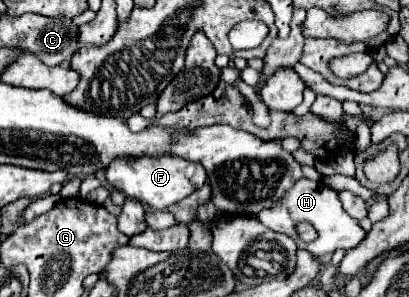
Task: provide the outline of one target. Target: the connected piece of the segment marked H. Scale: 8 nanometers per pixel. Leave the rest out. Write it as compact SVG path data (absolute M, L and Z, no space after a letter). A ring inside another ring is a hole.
M306 177L298 179L278 201L274 207L270 209L262 209L260 213L254 215L254 219L258 219L260 223L264 223L268 229L272 231L278 231L278 233L284 233L288 237L292 237L296 241L296 245L300 249L306 249L310 251L314 257L326 257L330 253L334 253L336 249L344 247L346 251L356 247L364 237L366 237L366 231L358 225L356 219L352 219L344 209L342 209L342 203L338 199L338 193L332 191L330 187L326 187L322 181L310 181ZM298 223L310 223L318 237L312 241L312 243L304 243L300 237L298 237L298 231L296 231L296 225Z

